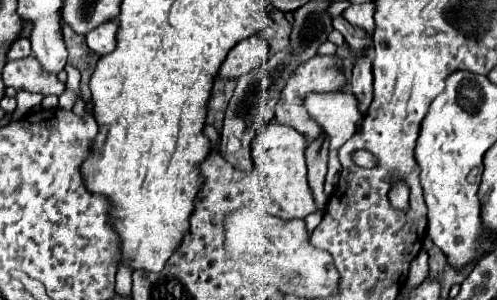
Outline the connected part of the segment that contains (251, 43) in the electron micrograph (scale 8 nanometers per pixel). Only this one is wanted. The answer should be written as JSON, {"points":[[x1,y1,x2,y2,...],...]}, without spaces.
{"points":[[253,34,241,40,227,56,219,70,219,78,239,78,255,68,259,68,269,56,269,46,261,34]]}

